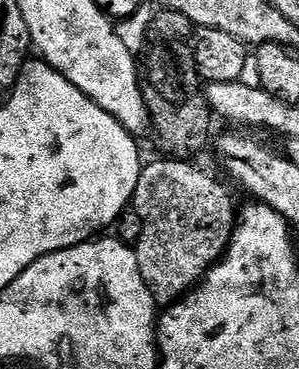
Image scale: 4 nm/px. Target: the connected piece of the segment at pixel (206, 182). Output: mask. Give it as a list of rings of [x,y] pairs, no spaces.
[[[174,157],[162,158],[148,167],[146,164],[139,173],[133,200],[133,210],[137,216],[137,242],[133,250],[141,277],[156,296],[172,294],[182,297],[191,288],[199,286],[207,272],[223,258],[235,232],[237,206],[231,200],[230,193],[209,172],[194,167],[194,162]]]

